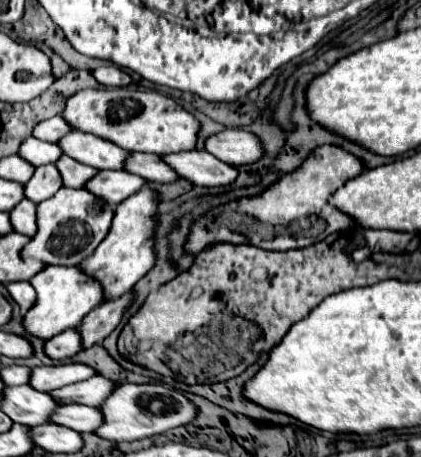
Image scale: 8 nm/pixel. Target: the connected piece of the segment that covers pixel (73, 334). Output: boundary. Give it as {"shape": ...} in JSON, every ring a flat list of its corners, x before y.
{"shape":[[71,328,71,330,61,332,59,336,51,338,49,342,45,342,43,350,51,360,71,358,81,350,81,336,79,336,79,332,75,328]]}

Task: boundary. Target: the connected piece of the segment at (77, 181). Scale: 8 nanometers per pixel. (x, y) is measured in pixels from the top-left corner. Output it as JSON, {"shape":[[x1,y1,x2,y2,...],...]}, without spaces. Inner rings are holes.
{"shape":[[61,156,61,160,57,160,55,166,61,172,65,188,83,188,83,184,97,174,95,168,69,160,69,156]]}

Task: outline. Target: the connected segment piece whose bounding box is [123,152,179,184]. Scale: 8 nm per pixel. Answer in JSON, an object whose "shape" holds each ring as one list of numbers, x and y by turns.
{"shape":[[141,152,131,154,129,164,125,164,123,170,141,176,147,182,167,184,167,182,179,180,179,176,159,156,149,156,149,154,141,154]]}

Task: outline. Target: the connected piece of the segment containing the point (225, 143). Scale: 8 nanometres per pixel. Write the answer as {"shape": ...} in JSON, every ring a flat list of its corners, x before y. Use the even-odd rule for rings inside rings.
{"shape":[[225,128,209,136,205,140,205,150,231,166,251,164,263,156,263,148,257,136,241,128]]}

